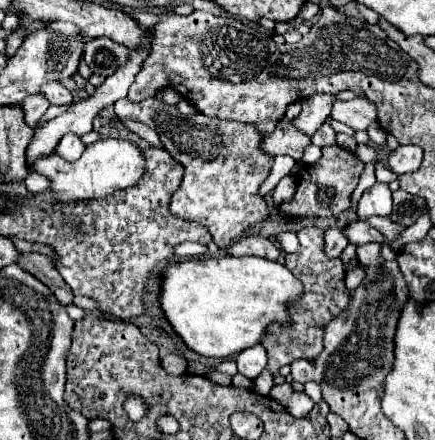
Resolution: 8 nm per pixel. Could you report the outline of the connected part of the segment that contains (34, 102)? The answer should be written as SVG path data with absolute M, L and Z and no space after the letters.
M35 94L35 96L29 96L25 98L23 102L23 112L25 112L25 122L27 126L35 128L41 120L41 116L45 114L45 106L49 104L49 100L43 96L43 94Z

